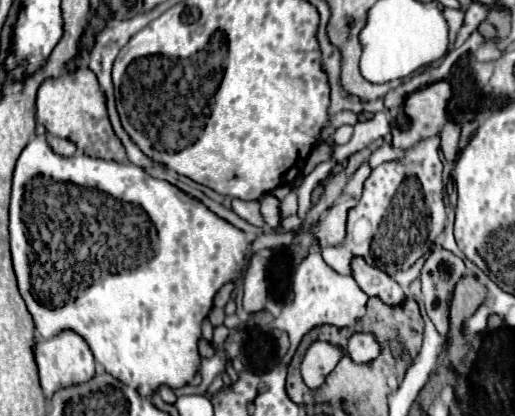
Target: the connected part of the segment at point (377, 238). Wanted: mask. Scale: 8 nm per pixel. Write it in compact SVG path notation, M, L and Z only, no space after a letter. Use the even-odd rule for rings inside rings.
M440 136L418 142L400 158L376 166L364 182L364 192L346 220L346 240L336 248L326 248L322 258L338 274L350 274L350 260L360 256L366 264L394 276L396 270L408 270L420 256L430 252L434 238L446 226L444 176L438 156Z

